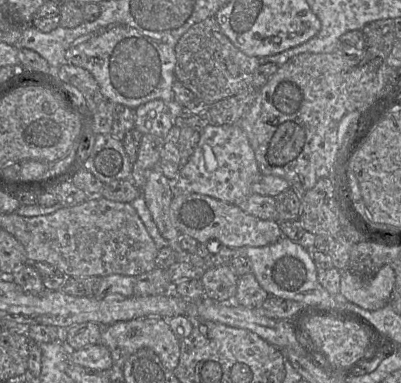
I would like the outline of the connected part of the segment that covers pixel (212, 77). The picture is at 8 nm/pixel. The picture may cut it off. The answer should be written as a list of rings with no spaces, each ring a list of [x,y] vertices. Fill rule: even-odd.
[[[215,17],[194,24],[182,35],[175,47],[175,80],[192,91],[196,98],[217,102],[252,87],[259,58],[239,50],[223,33]]]

